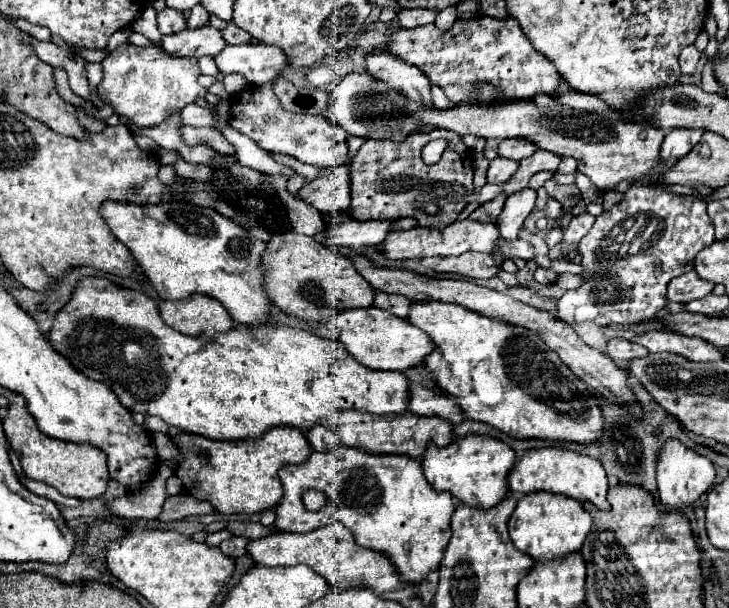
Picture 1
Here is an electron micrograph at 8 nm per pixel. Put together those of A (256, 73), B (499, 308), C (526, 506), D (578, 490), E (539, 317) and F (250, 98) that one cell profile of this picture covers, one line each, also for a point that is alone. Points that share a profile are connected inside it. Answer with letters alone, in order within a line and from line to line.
A
B E
C
D
F

